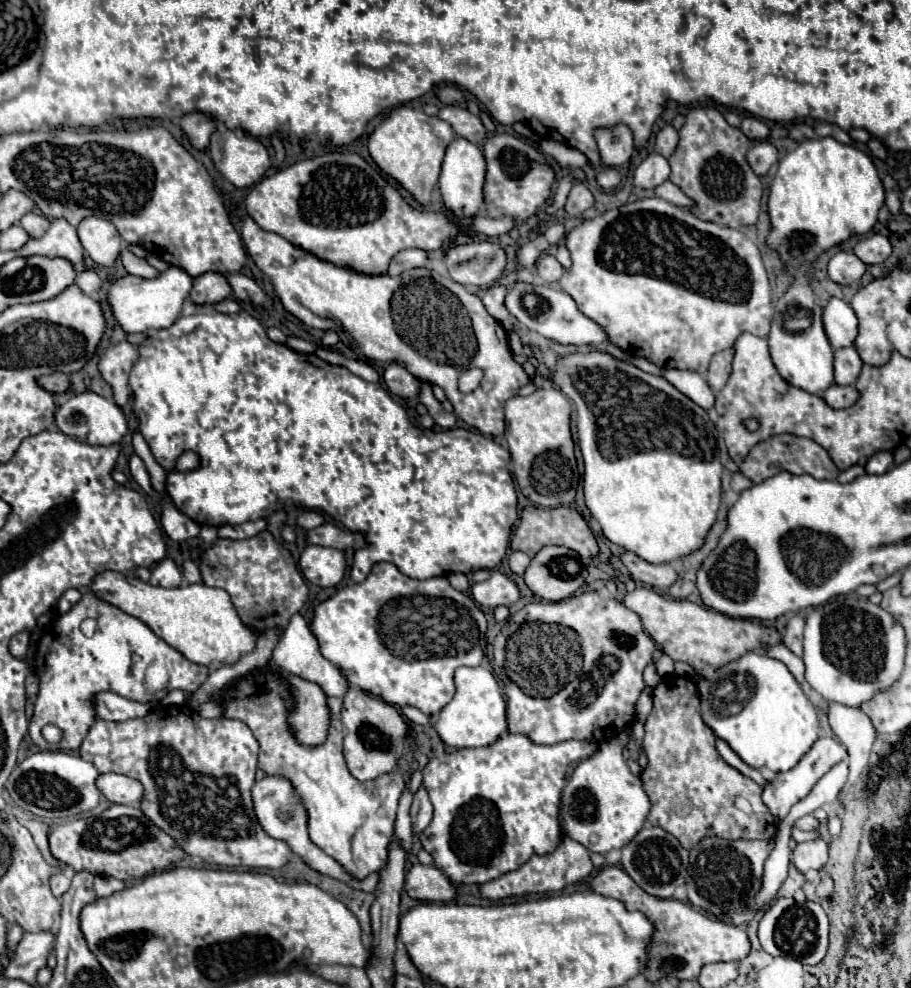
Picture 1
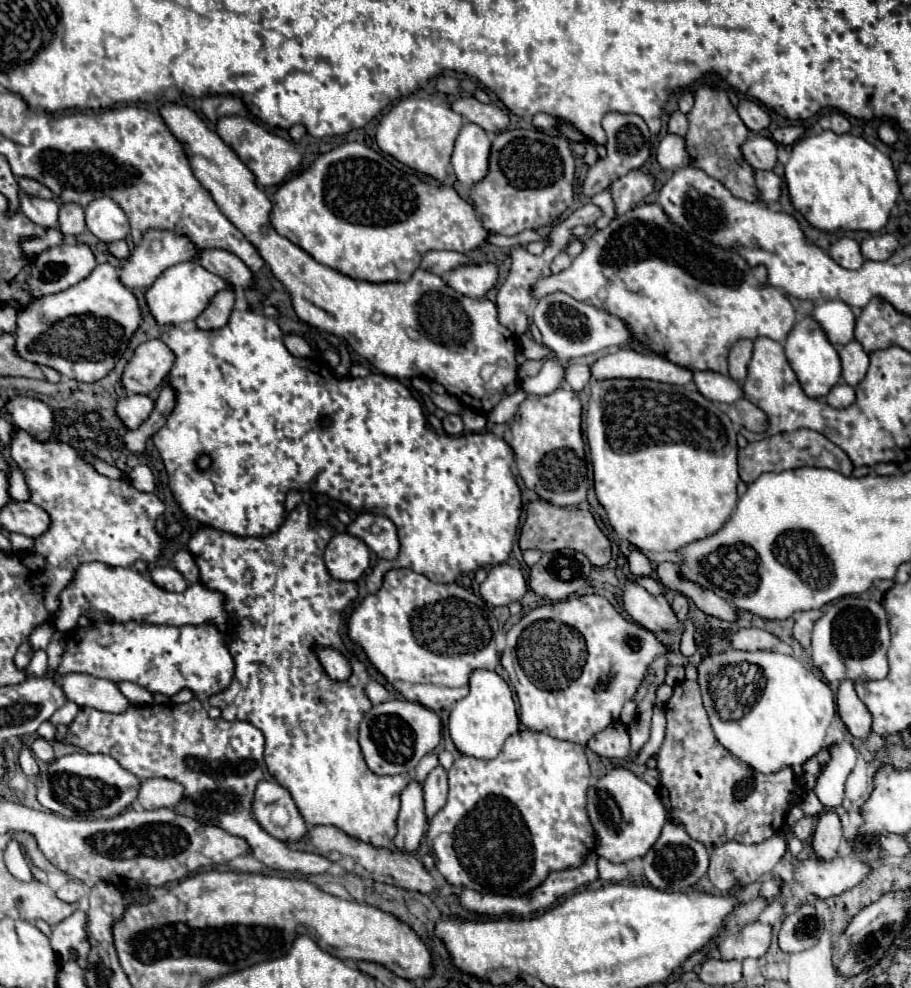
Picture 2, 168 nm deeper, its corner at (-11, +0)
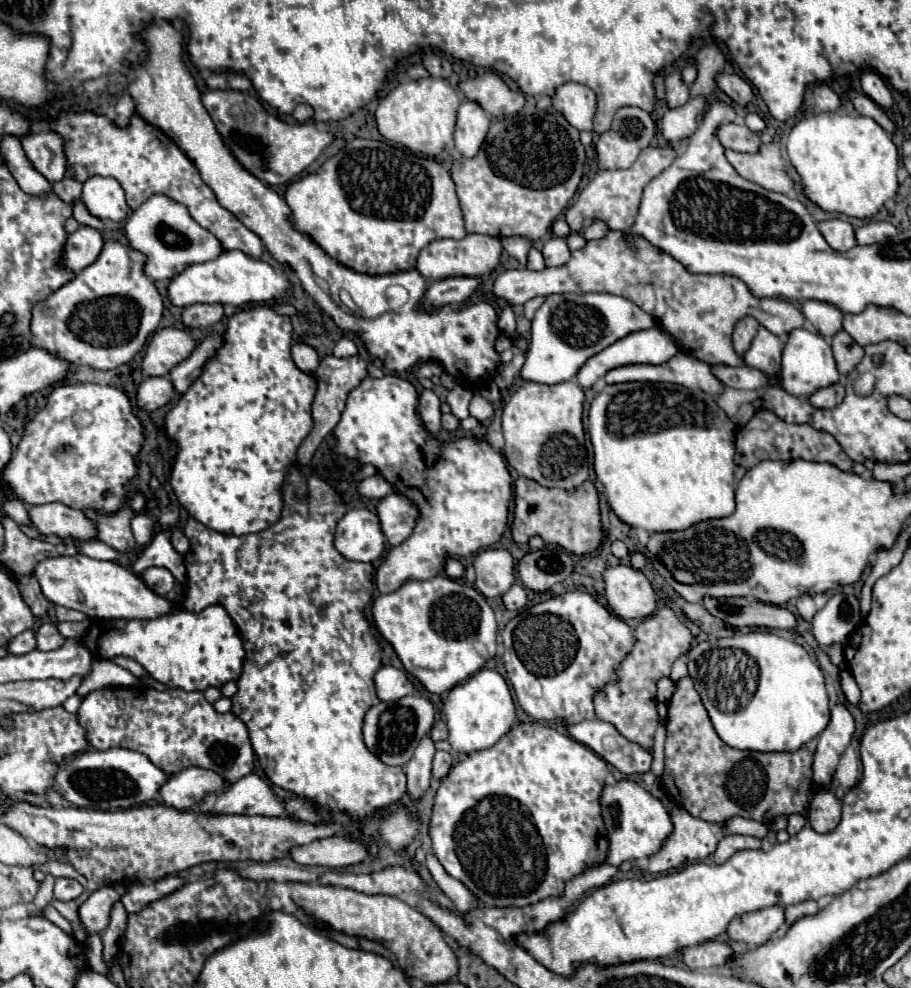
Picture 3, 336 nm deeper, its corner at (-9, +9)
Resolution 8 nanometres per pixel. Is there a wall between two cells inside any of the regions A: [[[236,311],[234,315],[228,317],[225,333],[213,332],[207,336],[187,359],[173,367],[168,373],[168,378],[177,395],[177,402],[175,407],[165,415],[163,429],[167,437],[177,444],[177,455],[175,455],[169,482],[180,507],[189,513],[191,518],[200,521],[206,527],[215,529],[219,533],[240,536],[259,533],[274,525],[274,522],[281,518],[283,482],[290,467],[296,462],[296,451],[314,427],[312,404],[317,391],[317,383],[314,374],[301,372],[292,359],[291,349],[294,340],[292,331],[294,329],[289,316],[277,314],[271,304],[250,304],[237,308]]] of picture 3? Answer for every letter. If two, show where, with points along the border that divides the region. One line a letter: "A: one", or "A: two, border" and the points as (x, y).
A: two, border (222, 334), (220, 346), (202, 365), (196, 379), (186, 391), (177, 397)

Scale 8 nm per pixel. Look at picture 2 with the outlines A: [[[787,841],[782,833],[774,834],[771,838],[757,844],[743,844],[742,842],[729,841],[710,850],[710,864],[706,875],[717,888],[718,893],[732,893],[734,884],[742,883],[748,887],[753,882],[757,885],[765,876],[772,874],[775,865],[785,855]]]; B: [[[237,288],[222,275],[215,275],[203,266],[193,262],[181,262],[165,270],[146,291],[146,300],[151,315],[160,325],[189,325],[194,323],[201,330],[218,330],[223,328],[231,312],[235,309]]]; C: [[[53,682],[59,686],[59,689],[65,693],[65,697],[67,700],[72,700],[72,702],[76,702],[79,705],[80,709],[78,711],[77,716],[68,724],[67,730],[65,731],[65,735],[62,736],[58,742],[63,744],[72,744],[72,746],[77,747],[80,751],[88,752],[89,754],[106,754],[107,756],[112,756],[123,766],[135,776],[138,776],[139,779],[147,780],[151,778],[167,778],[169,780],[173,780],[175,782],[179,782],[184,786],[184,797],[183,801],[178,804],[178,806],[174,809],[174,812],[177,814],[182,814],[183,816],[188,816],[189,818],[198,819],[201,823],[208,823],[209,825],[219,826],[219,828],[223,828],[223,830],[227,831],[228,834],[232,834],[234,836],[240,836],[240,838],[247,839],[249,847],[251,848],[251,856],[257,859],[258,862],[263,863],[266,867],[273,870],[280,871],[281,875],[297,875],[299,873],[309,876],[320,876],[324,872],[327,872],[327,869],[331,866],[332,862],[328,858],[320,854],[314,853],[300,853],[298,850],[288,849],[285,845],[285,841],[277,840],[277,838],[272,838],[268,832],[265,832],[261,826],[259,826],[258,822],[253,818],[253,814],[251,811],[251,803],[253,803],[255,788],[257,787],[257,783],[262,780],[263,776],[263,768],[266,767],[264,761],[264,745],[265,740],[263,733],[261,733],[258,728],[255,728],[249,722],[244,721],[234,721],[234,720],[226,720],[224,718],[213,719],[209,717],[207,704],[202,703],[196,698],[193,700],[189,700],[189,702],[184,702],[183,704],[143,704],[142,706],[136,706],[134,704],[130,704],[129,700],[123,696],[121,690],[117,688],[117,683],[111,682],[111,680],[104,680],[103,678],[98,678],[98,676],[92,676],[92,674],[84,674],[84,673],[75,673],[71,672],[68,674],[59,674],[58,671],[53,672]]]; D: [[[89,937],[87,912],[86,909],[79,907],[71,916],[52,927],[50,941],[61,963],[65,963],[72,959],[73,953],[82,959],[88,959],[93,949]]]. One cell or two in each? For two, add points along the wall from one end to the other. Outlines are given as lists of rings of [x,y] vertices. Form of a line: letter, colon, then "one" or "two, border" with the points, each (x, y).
A: one
B: two, border (236, 292), (228, 288), (219, 291), (209, 301), (208, 306), (194, 322)
C: two, border (130, 704), (122, 711), (115, 713), (86, 705), (80, 707)
D: one

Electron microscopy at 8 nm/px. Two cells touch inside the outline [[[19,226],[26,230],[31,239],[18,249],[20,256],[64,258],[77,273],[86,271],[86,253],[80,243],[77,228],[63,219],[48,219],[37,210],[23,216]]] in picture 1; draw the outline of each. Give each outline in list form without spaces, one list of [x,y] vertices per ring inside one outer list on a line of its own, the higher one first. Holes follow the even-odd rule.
[[[40,211],[28,212],[20,219],[19,226],[26,230],[30,239],[40,238],[50,229],[51,219],[46,218]]]
[[[51,219],[50,229],[44,236],[31,239],[18,249],[20,256],[45,256],[45,258],[64,258],[72,264],[77,273],[87,269],[85,250],[80,243],[77,228],[63,219]]]

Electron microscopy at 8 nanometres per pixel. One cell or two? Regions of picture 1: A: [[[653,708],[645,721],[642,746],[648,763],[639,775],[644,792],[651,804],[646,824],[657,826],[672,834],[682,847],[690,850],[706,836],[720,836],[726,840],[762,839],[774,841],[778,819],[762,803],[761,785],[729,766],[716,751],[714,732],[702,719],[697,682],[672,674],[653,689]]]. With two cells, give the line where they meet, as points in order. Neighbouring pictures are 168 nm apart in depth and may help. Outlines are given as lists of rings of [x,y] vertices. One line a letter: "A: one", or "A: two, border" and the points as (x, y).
A: one

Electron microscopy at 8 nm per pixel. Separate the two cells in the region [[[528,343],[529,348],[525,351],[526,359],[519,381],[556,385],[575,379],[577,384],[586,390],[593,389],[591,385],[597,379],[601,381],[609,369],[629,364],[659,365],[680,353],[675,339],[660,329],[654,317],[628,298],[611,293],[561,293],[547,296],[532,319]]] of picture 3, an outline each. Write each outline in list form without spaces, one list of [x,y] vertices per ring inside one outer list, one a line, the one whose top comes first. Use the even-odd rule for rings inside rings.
[[[561,293],[544,298],[532,319],[529,348],[519,381],[556,385],[574,380],[589,357],[621,340],[629,333],[656,326],[654,317],[628,298],[611,293]]]
[[[656,325],[650,329],[629,333],[629,336],[615,341],[615,343],[607,346],[606,349],[600,351],[600,353],[593,355],[593,357],[589,357],[589,360],[585,361],[581,369],[579,369],[575,380],[582,388],[591,390],[593,389],[591,385],[593,385],[597,379],[601,381],[609,369],[629,364],[659,365],[669,361],[669,359],[677,353],[680,353],[680,350],[675,339]]]

